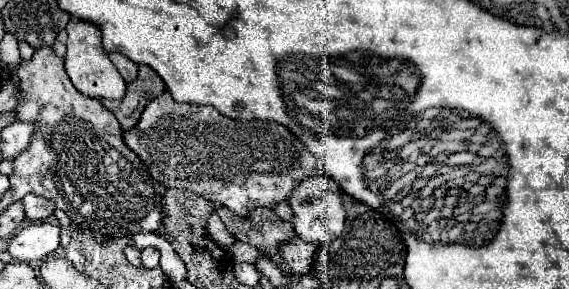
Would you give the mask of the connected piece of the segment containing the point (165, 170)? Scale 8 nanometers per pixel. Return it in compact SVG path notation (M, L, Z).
M169 91L161 93L155 101L151 101L151 103L147 105L147 109L145 109L143 115L141 115L139 125L137 125L135 129L131 129L131 131L125 133L125 143L129 145L129 149L133 149L133 151L141 157L141 161L145 163L145 167L151 171L151 175L153 175L161 185L193 191L193 193L197 193L197 195L201 195L201 197L205 197L205 199L209 199L209 201L215 201L215 203L227 207L231 213L235 213L235 215L239 215L239 217L249 217L249 213L251 213L253 209L257 209L257 207L275 207L277 203L287 201L287 199L289 199L289 185L295 183L295 187L297 187L297 185L301 183L301 179L307 179L309 175L319 173L319 167L321 167L321 159L315 157L305 145L301 145L301 141L299 141L285 125L281 125L281 123L277 123L277 121L259 121L259 119L249 121L249 123L247 123L247 121L235 121L235 119L229 119L229 117L223 117L223 115L221 115L219 111L215 111L213 107L191 105L191 103L177 103L177 101L173 101L173 97L171 97Z

